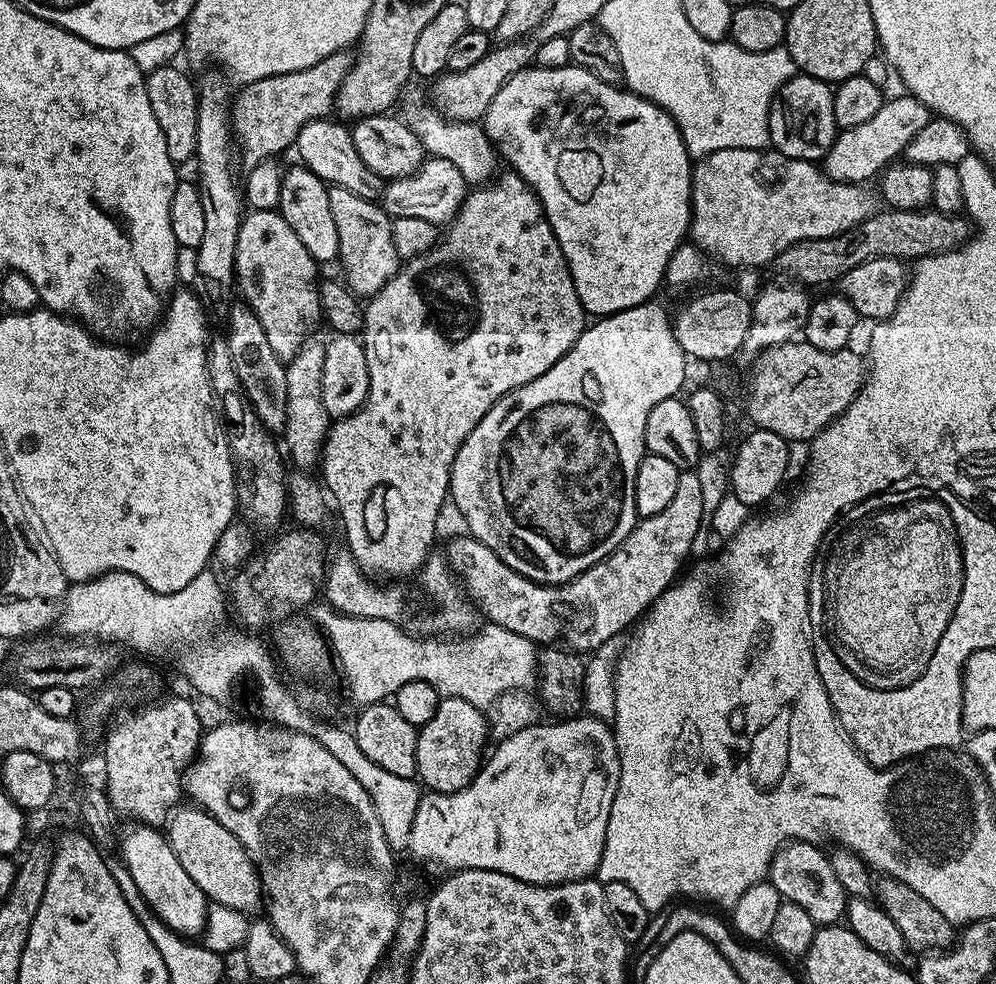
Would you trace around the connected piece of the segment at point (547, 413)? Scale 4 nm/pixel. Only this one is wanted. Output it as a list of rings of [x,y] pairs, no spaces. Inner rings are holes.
[[[657,302],[639,304],[634,306],[630,313],[630,319],[640,327],[640,332],[648,336],[648,340],[643,340],[640,336],[612,336],[613,321],[608,318],[600,318],[595,322],[589,323],[585,327],[584,333],[574,342],[571,350],[546,374],[534,378],[526,386],[516,388],[510,394],[506,394],[489,410],[470,430],[466,442],[458,450],[458,454],[452,463],[452,482],[450,485],[451,503],[456,503],[456,508],[460,511],[460,516],[464,519],[464,524],[469,533],[475,536],[506,566],[510,566],[518,574],[530,578],[539,584],[565,584],[576,576],[581,576],[590,566],[606,559],[613,550],[621,544],[627,536],[632,533],[632,527],[638,523],[636,515],[636,475],[638,466],[646,455],[644,447],[644,431],[646,430],[646,418],[650,418],[650,410],[658,406],[658,402],[671,400],[677,395],[676,392],[684,384],[684,375],[688,372],[689,361],[684,355],[682,346],[678,346],[678,338],[672,329],[673,321],[670,319],[670,312]]]

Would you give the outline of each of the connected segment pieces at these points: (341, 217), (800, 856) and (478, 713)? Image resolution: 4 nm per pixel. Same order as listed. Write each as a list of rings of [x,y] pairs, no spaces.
[[[330,186],[328,197],[330,214],[333,215],[334,226],[337,227],[338,231],[339,254],[337,261],[344,274],[342,276],[343,281],[348,289],[357,297],[371,298],[394,276],[402,262],[393,246],[391,217],[375,201],[370,201],[362,198],[360,195],[352,194],[344,187]]]
[[[793,840],[779,848],[768,868],[767,879],[778,894],[789,904],[802,906],[818,926],[835,924],[844,915],[844,907],[850,899],[842,882],[834,878],[834,866],[830,866],[825,849],[804,840]]]
[[[457,696],[443,697],[430,722],[418,728],[416,776],[419,783],[429,792],[462,790],[480,771],[487,740],[490,740],[490,724],[481,709]]]

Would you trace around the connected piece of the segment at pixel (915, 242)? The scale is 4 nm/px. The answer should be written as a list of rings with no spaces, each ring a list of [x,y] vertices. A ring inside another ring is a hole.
[[[888,208],[873,212],[848,232],[830,238],[798,242],[787,248],[774,264],[788,275],[785,277],[801,285],[835,285],[843,276],[850,274],[854,266],[862,266],[862,262],[870,262],[874,258],[894,258],[915,262],[921,260],[923,256],[933,256],[961,248],[969,238],[970,224],[963,215],[935,210],[911,212],[901,208]]]

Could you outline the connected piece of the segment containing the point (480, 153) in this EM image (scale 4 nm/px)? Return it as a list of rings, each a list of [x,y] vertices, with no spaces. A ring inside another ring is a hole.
[[[424,108],[406,109],[402,113],[402,119],[421,140],[424,151],[429,157],[437,156],[446,158],[446,162],[454,162],[454,166],[458,166],[462,178],[469,185],[487,185],[497,175],[498,153],[479,123],[467,120],[448,120],[441,112],[435,110],[427,112]]]

